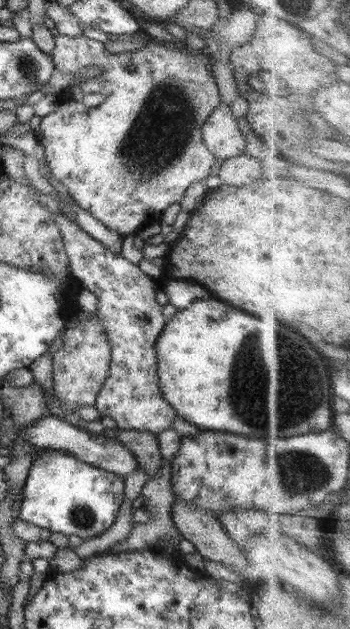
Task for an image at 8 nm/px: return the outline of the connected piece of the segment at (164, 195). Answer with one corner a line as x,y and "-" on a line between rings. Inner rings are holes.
57,34
54,36
55,47
51,51
51,61
54,69
61,73
75,73
81,71
84,67
100,67
101,73
87,79
75,79
70,86
59,94
59,103
57,111
52,112
41,118
41,123
37,128
33,128
33,133
40,139
44,147
46,162
50,167
52,177
55,177
59,183
65,185
67,193
74,199
76,205
89,211
95,219
98,219
106,225
111,231
117,231
123,237
133,234
149,223
158,222
165,217
165,211
171,203
180,203
191,183
205,181
209,176
211,167
219,159
213,155
212,151
205,145
202,138
201,128
207,121
211,112
222,103
219,90
212,74
212,65
214,59
207,50
196,43
192,43
185,48
176,47
175,44
161,45
157,41
148,41
144,48
132,52
113,55
105,44
95,39
90,39
84,35
69,37
69,35

